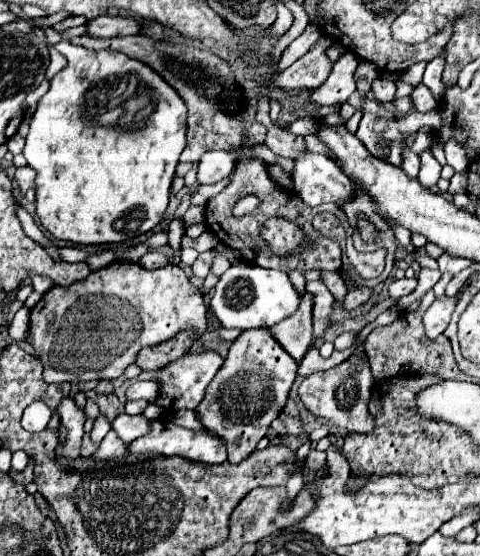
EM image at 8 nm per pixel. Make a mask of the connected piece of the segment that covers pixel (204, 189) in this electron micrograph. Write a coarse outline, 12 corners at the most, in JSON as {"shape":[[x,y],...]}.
{"shape":[[230,176],[212,186],[200,186],[192,196],[192,204],[206,204],[210,196],[228,186]]}

